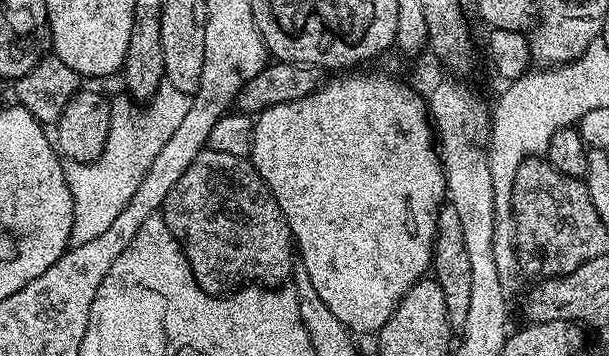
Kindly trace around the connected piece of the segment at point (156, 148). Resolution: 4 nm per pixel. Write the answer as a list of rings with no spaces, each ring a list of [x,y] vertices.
[[[166,81],[160,84],[155,96],[144,106],[147,107],[144,111],[130,98],[122,98],[111,103],[109,137],[99,158],[92,163],[68,162],[65,167],[69,193],[73,193],[75,206],[71,230],[71,243],[75,245],[93,241],[93,237],[105,233],[105,229],[113,225],[113,217],[117,217],[117,213],[121,213],[121,209],[125,209],[125,205],[137,193],[137,187],[153,165],[153,157],[157,157],[157,153],[161,153],[161,145],[173,137],[185,113],[189,113],[191,104],[188,92]]]

